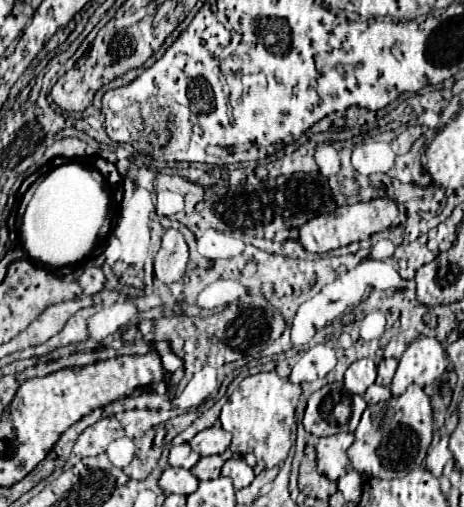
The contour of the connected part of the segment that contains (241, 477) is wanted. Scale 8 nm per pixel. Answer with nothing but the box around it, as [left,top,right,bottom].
[221,459,255,491]

